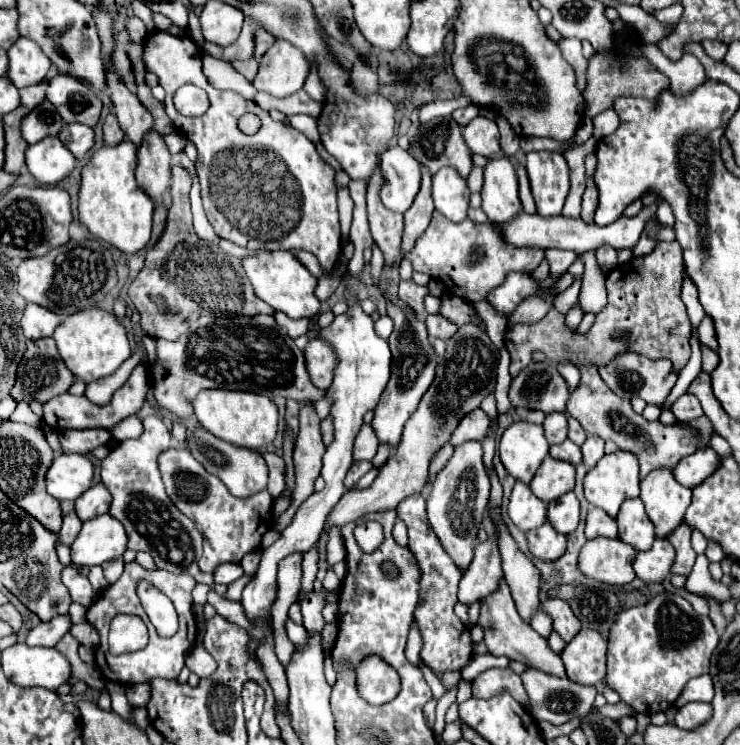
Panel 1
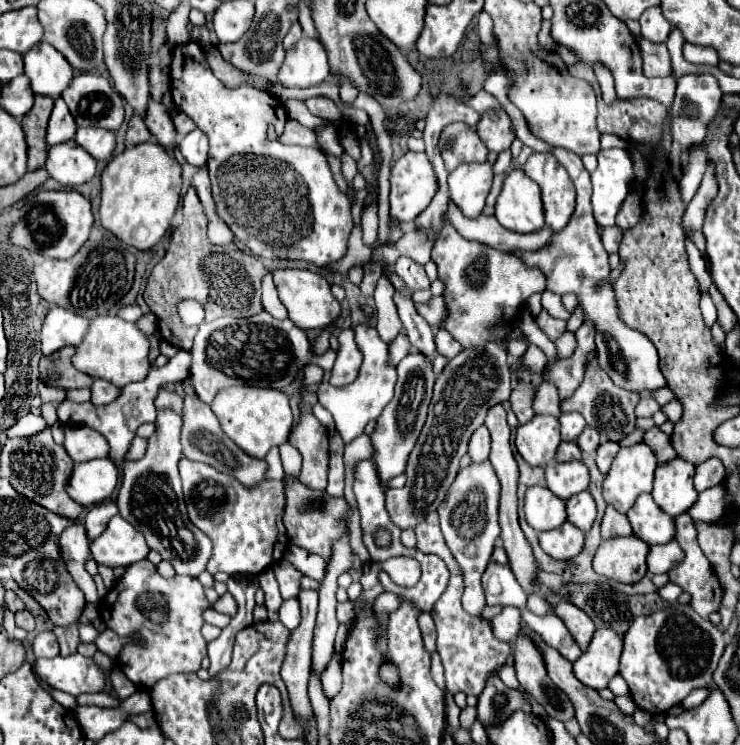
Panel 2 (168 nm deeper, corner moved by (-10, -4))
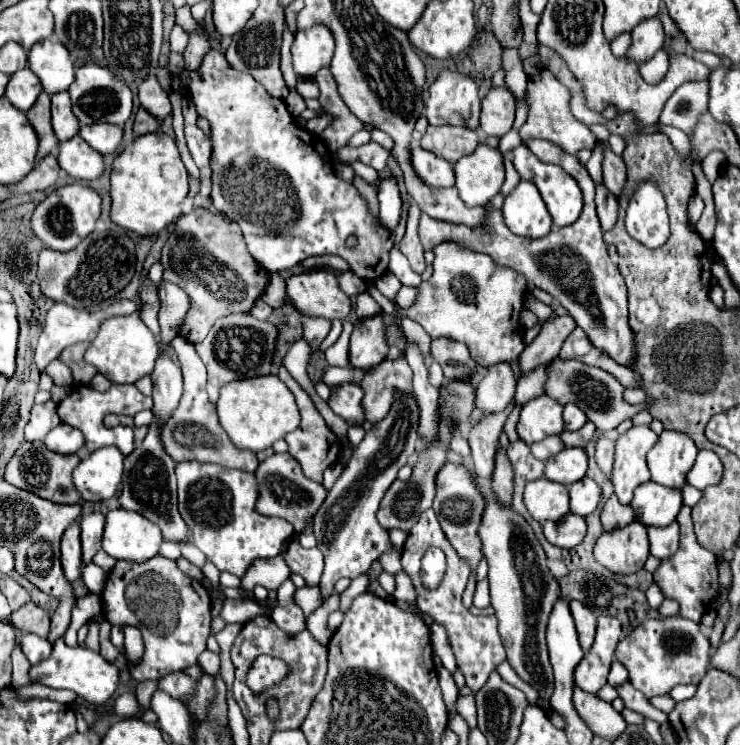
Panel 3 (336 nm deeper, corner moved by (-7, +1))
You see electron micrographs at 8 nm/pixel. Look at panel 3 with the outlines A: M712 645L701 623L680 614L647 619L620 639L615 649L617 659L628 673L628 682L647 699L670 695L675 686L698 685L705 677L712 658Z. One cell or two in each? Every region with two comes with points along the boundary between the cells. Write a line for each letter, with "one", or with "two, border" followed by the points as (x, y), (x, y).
A: one

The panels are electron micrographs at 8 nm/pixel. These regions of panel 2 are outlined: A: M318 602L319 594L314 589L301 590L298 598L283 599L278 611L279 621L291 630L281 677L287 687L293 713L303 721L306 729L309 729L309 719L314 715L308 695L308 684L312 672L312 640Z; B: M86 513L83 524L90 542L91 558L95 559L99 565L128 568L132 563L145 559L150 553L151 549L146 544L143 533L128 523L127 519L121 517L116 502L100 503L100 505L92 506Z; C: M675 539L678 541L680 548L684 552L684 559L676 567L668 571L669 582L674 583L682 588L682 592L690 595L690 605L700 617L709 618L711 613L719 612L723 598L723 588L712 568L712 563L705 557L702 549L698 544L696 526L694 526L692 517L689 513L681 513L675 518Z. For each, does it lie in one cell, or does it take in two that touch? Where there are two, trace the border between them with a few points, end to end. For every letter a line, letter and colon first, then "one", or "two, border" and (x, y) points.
A: two, border (298, 598), (300, 622), (298, 626), (291, 630)
B: two, border (118, 514), (116, 513), (106, 523), (105, 528), (100, 534), (90, 542)
C: one

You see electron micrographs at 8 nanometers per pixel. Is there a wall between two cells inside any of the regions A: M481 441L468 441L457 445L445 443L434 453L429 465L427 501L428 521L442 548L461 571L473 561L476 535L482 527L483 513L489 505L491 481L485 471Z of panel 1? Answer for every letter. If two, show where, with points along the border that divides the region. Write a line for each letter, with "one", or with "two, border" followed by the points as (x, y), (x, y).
A: two, border (455, 448), (447, 462), (429, 485)

